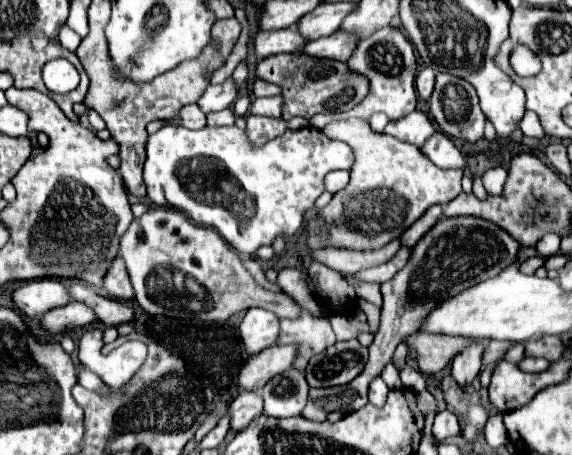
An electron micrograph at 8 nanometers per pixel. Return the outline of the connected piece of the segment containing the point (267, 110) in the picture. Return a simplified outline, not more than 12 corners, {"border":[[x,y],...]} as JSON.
{"border":[[281,96],[255,98],[251,114],[281,116]]}

